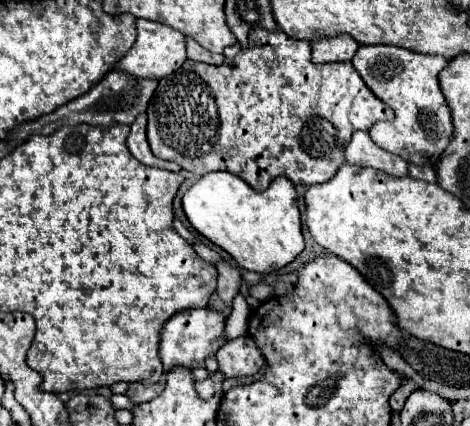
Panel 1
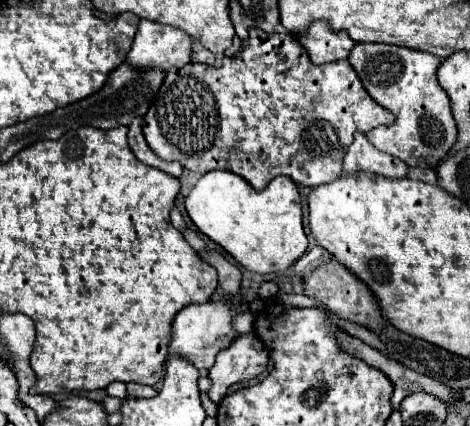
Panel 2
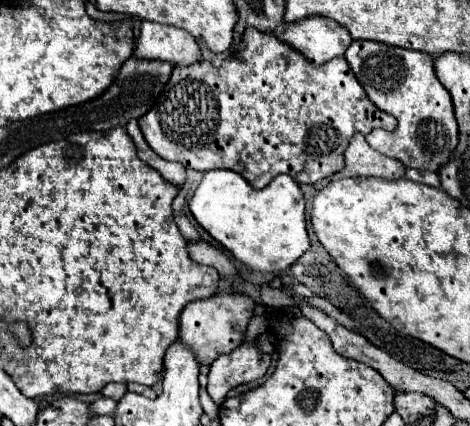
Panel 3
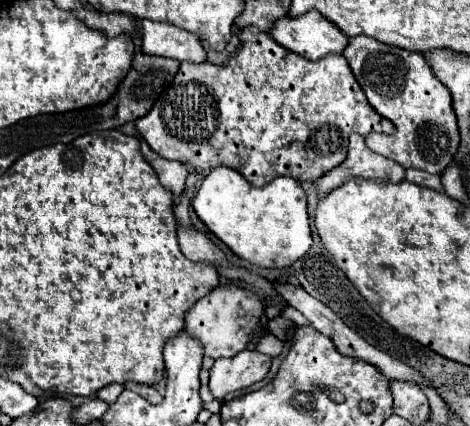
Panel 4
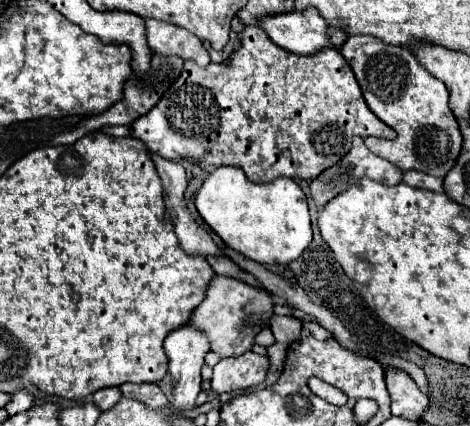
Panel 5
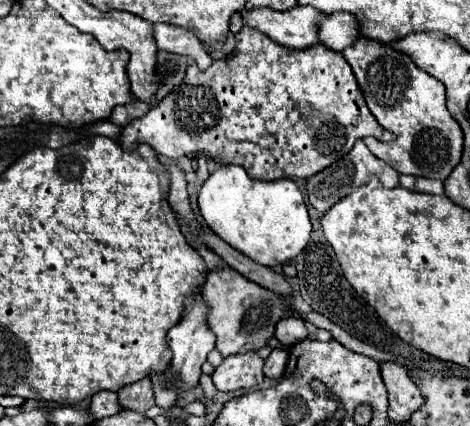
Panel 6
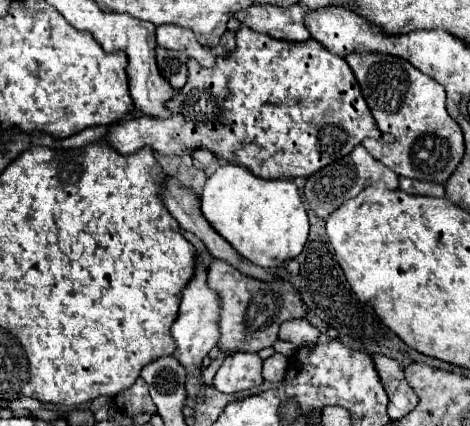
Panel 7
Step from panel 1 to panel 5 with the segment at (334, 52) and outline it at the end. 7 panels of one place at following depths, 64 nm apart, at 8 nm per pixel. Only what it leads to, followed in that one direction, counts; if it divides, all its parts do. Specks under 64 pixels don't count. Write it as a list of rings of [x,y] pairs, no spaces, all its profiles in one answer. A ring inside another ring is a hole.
[[[316,8],[264,16],[260,18],[258,26],[268,34],[270,40],[274,40],[274,44],[294,54],[316,54],[318,50],[332,46],[326,32],[328,24],[320,12],[316,12]]]

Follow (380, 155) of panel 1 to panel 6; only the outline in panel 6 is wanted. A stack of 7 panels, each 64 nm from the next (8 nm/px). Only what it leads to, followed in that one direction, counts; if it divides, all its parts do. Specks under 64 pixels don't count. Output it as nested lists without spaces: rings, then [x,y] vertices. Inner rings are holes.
[[[358,140],[358,142],[354,144],[352,152],[348,152],[344,158],[336,160],[336,162],[330,164],[328,168],[324,168],[324,170],[320,170],[318,174],[314,174],[314,176],[308,178],[308,184],[306,184],[308,202],[312,204],[312,208],[316,208],[320,214],[324,214],[332,204],[336,204],[340,198],[352,194],[358,186],[366,184],[366,182],[368,182],[370,178],[374,178],[374,176],[376,176],[386,188],[398,186],[398,178],[400,178],[400,174],[398,174],[394,168],[390,168],[386,162],[382,162],[380,158],[376,158],[376,156],[366,148],[366,144],[364,144],[362,140]]]

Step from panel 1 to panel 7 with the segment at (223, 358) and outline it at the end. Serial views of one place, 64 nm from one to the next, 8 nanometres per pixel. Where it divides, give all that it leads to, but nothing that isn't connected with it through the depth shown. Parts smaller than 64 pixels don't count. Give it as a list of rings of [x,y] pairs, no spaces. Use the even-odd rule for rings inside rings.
[[[234,352],[218,368],[214,388],[224,394],[250,390],[262,384],[262,358],[250,352]]]

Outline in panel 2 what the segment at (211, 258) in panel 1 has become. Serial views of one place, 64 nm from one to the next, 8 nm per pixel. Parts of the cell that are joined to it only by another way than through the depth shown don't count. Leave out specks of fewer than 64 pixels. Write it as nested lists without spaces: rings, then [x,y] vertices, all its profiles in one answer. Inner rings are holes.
[[[184,228],[184,238],[186,238],[186,242],[194,248],[194,250],[198,250],[198,252],[202,252],[204,248],[206,248],[206,244],[204,244],[204,240],[194,232],[194,230],[190,230],[190,228]]]

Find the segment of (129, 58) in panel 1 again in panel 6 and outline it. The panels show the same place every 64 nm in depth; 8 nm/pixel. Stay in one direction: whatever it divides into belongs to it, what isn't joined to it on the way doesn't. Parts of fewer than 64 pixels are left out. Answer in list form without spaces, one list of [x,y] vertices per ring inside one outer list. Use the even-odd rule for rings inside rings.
[[[156,24],[154,38],[156,38],[158,48],[194,58],[202,70],[206,70],[212,64],[212,56],[204,50],[202,42],[186,28],[170,26],[170,24]]]

